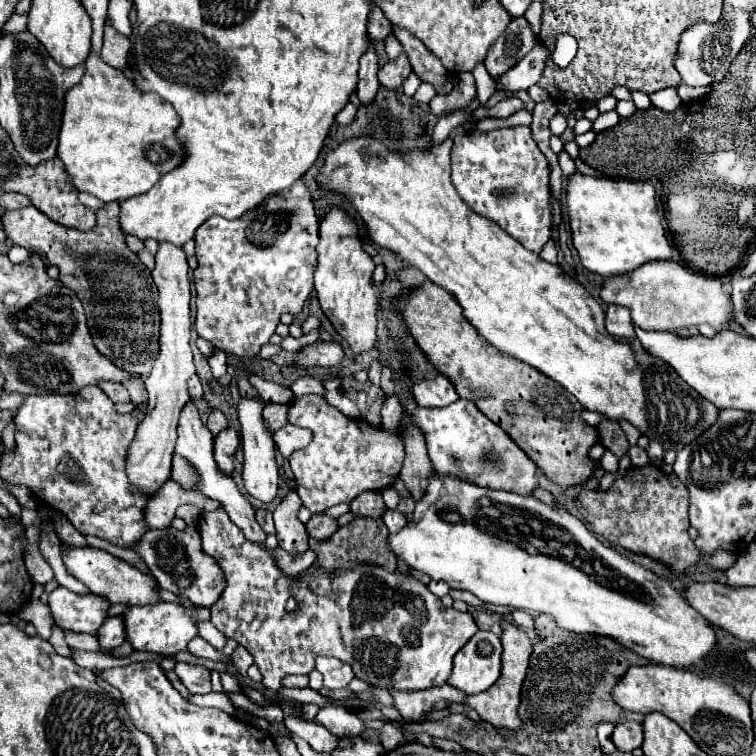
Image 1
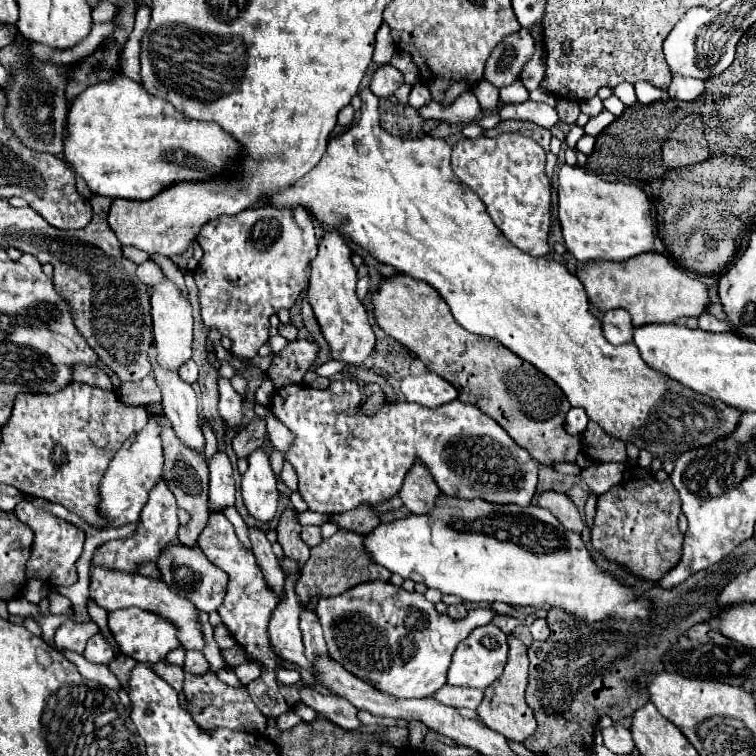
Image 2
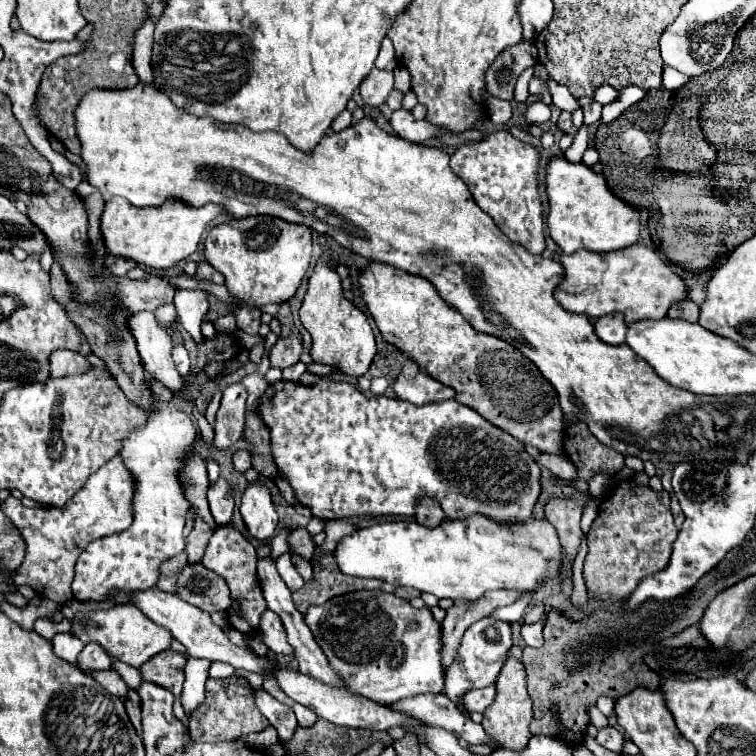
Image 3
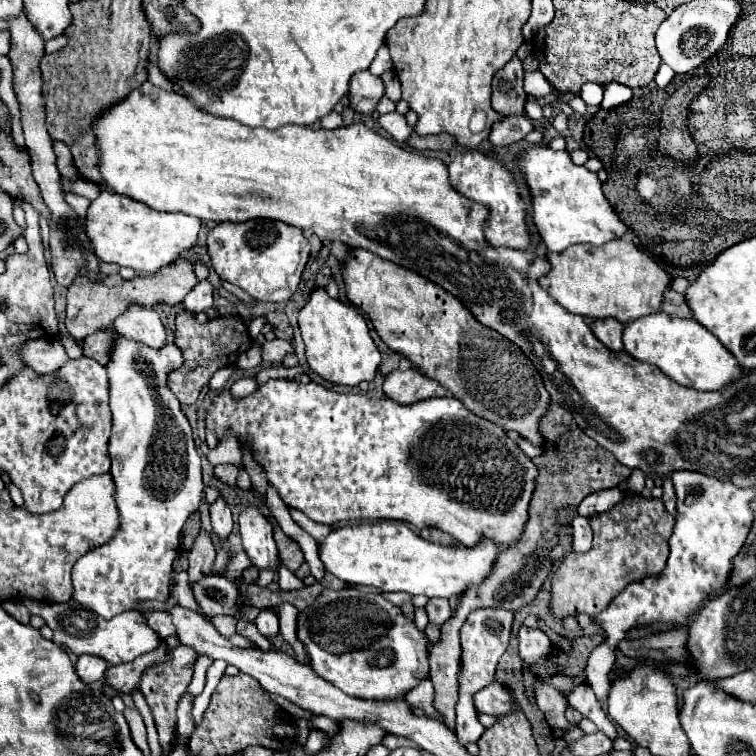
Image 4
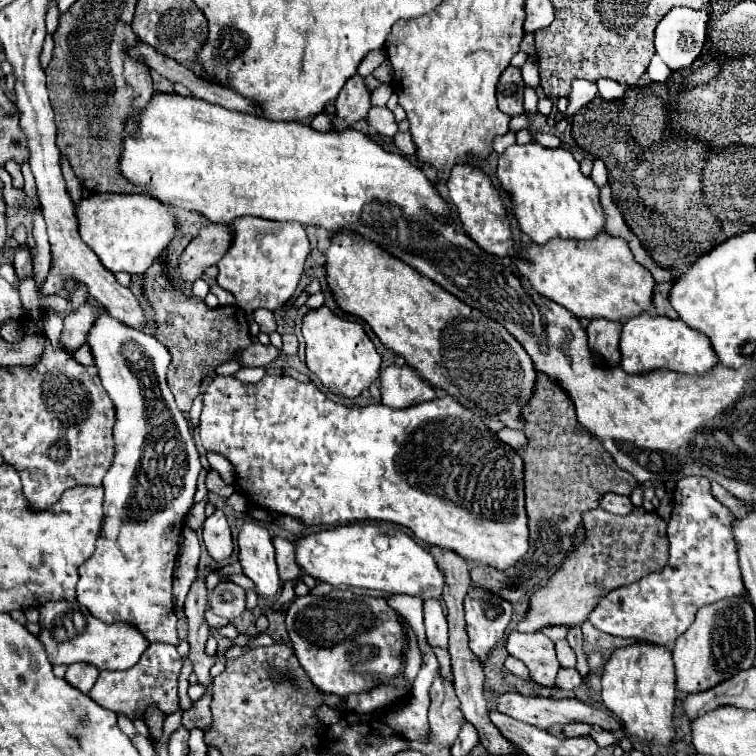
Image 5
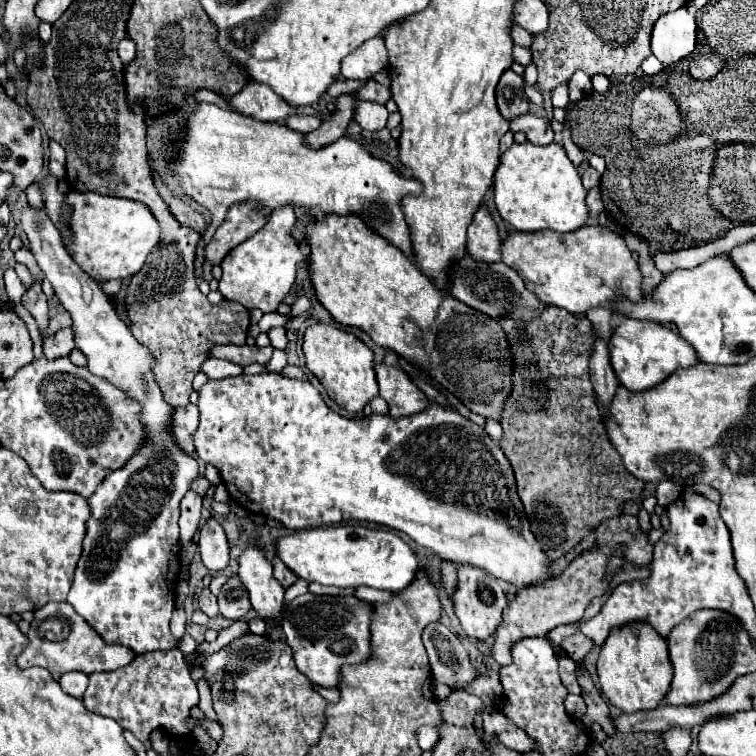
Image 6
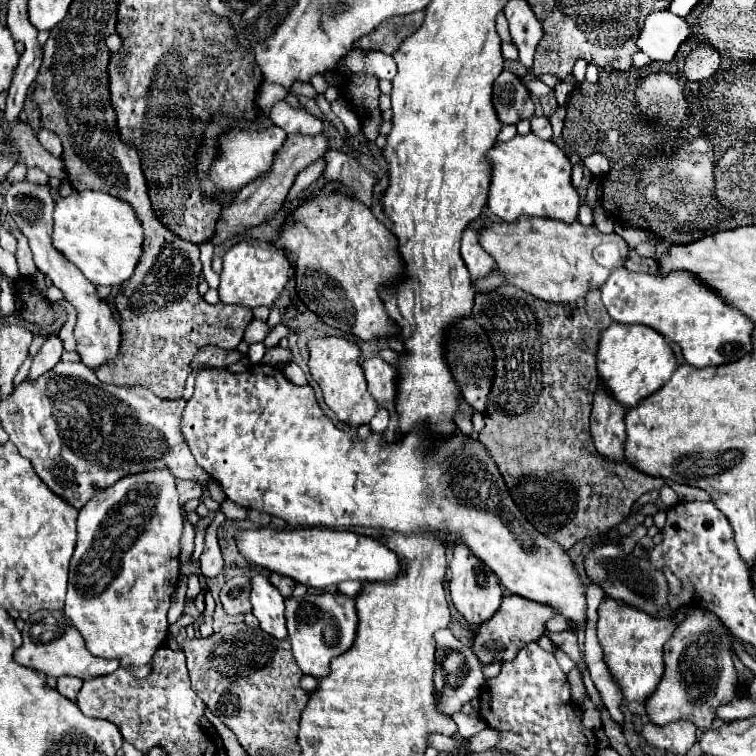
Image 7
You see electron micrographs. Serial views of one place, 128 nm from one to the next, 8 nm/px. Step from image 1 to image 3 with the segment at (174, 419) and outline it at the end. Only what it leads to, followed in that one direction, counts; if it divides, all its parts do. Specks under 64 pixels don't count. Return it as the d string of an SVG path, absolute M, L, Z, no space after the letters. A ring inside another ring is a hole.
M164 304L160 308L156 308L154 312L156 320L160 326L166 328L168 336L174 340L174 326L176 326L176 320L178 320L178 314L176 314L176 306L174 304ZM116 454L98 472L94 472L88 478L84 488L64 508L26 508L14 496L10 496L6 502L2 502L4 514L18 526L20 534L26 540L24 564L14 574L16 586L30 586L36 590L36 594L50 598L56 604L68 604L74 598L70 584L72 584L72 576L74 576L76 558L80 558L80 552L84 552L84 548L92 540L122 532L132 524L132 492L136 492L136 480L132 480L132 474L128 472L128 468L124 468L124 460L120 460L120 456Z

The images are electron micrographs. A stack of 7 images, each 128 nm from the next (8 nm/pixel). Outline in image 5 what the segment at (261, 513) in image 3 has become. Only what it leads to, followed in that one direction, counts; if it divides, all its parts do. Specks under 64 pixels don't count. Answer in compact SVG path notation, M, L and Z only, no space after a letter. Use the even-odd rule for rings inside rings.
M244 522L238 534L238 546L240 546L240 564L244 568L244 574L254 580L256 592L260 596L274 596L278 590L278 568L274 558L274 546L268 530L264 526L258 526L256 522Z

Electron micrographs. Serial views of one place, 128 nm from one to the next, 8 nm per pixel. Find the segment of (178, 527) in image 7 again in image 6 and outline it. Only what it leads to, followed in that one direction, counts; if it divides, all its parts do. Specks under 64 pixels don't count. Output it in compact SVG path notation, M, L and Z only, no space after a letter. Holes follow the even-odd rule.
M26 208L22 212L22 230L28 236L30 250L40 266L40 270L46 274L48 282L54 286L56 296L60 298L62 306L72 316L72 328L76 332L76 348L82 350L88 358L88 370L94 372L100 378L106 378L116 388L120 388L130 400L136 400L142 406L140 422L146 430L146 442L136 450L136 454L118 470L110 472L102 484L96 488L96 492L88 498L92 516L88 520L88 532L84 538L84 552L76 566L74 584L68 592L68 604L76 608L76 612L88 620L88 624L108 642L108 644L124 644L132 648L136 654L144 654L150 650L168 650L178 648L180 640L172 636L170 632L170 618L174 610L174 586L180 572L180 560L178 560L178 518L180 518L180 500L190 490L190 484L198 478L200 466L198 460L184 452L172 434L172 420L174 420L174 406L168 406L164 400L160 386L156 386L154 378L154 364L156 356L150 352L148 346L140 344L126 322L122 322L112 308L108 296L100 290L96 280L88 280L84 272L80 272L80 266L64 252L62 238L46 212L34 212L32 208Z

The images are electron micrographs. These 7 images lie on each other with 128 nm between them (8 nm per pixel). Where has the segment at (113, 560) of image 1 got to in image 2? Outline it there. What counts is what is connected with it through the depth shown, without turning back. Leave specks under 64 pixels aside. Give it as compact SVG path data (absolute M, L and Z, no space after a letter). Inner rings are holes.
M90 566L90 596L96 600L96 604L100 608L104 608L108 612L118 610L118 608L130 608L130 606L138 606L142 610L156 612L180 628L178 638L186 650L202 650L202 646L204 646L198 612L196 612L194 604L176 596L174 592L170 592L170 588L158 578L148 578L148 576L140 576L140 574L132 574L132 572L108 572L108 568Z

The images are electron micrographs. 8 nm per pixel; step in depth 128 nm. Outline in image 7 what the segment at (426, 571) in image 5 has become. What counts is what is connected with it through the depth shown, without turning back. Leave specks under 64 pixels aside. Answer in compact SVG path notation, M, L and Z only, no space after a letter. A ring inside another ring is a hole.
M254 528L238 532L236 542L248 562L290 576L304 586L328 588L346 580L394 582L402 570L400 558L384 542L350 530L297 528L276 532L271 528Z

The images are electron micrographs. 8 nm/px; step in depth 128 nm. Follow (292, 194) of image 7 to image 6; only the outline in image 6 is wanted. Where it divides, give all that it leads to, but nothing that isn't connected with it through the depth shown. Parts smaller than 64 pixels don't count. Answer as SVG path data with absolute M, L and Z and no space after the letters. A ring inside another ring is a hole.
M290 206L274 210L270 216L266 216L264 228L228 252L220 264L222 278L218 288L226 300L234 300L246 310L258 308L262 312L276 312L278 304L294 284L298 264L304 260L304 254L298 248L298 240L292 236L294 224L296 216Z

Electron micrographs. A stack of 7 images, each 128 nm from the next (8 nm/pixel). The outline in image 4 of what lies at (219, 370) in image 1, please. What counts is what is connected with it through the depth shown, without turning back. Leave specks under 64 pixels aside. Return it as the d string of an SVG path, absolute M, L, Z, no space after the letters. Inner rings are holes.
M240 378L240 380L236 380L236 382L230 386L230 392L232 392L232 398L234 398L234 400L246 398L246 396L250 396L254 390L256 390L256 380L254 380L254 378ZM228 430L218 446L214 450L210 450L207 458L214 466L219 464L240 464L242 462L242 450L240 450L240 440L236 438L236 434L232 430Z

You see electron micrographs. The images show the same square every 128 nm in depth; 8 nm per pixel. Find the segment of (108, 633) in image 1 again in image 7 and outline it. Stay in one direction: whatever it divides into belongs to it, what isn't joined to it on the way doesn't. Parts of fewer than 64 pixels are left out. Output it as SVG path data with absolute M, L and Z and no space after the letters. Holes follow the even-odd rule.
M60 676L60 678L58 678L56 690L58 690L62 696L70 698L70 700L76 698L76 694L80 692L80 688L82 688L82 680L80 680L80 678L74 678L74 676Z

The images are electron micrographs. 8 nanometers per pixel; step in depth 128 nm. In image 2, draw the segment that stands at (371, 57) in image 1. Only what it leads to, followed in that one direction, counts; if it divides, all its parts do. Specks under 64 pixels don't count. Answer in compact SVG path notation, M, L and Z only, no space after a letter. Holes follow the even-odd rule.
M370 88L360 90L358 94L362 98L362 116L360 122L348 130L342 136L336 136L328 142L328 150L322 156L322 160L312 168L312 172L308 172L304 178L300 178L294 186L290 186L288 190L282 190L278 194L272 194L270 204L274 204L276 208L286 208L286 206L306 206L320 222L324 222L328 228L338 230L344 238L350 238L352 242L356 242L358 246L366 248L378 262L382 264L390 264L396 270L416 278L416 280L424 280L428 282L432 288L436 288L440 292L440 296L446 300L446 304L450 306L456 322L460 322L462 328L466 328L472 334L484 336L484 338L492 338L496 342L500 342L502 346L508 346L516 356L520 356L522 360L534 364L540 372L544 372L548 378L552 378L562 392L566 394L566 398L570 400L572 406L580 406L586 410L588 418L594 420L596 424L600 424L608 434L624 440L624 442L634 442L638 448L646 448L652 456L680 456L682 452L686 452L688 448L696 448L696 446L706 446L726 434L730 434L736 428L736 422L740 418L740 410L724 406L724 402L716 402L708 396L700 396L698 392L692 392L690 388L684 388L682 384L676 384L676 380L672 380L670 376L664 376L662 372L656 372L654 368L648 368L648 364L644 364L640 352L636 352L636 344L624 344L624 346L614 346L610 344L604 334L602 334L602 322L592 314L590 310L590 300L584 292L582 282L570 274L566 270L566 266L562 266L556 260L548 260L544 258L532 258L526 252L522 252L520 248L516 248L512 242L508 242L504 238L504 234L496 228L496 224L492 222L492 218L486 214L484 204L480 202L480 198L460 180L456 180L452 168L450 168L450 146L442 140L442 138L432 138L432 136L424 136L424 138L416 138L416 140L408 140L408 138L396 138L390 136L386 130L380 128L378 122L378 98L372 94Z

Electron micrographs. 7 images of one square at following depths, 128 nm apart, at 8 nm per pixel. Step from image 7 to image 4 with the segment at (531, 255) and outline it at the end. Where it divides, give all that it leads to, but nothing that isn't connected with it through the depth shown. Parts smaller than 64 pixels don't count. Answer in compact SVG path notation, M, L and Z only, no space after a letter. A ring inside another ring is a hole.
M626 238L612 240L600 248L592 248L592 244L574 244L562 254L550 252L548 260L552 270L540 278L540 286L570 314L588 318L612 316L628 324L640 316L656 314L672 282L672 276L650 254Z

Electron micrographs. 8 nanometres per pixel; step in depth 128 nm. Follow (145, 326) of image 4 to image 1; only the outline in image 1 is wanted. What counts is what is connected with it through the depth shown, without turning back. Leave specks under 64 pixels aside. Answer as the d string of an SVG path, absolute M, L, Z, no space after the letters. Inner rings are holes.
M188 402L182 408L182 414L180 414L176 454L180 454L184 460L188 460L188 464L192 464L192 468L196 470L198 492L212 498L212 500L218 500L222 504L222 508L228 512L228 516L234 520L234 524L238 524L242 528L242 532L244 532L244 536L248 536L248 540L252 540L252 542L264 542L266 540L266 532L262 532L262 528L254 520L254 508L252 508L250 500L238 490L234 476L226 474L226 472L220 472L220 468L218 468L216 460L214 460L214 436L202 424L202 420L198 416L198 410L196 410L196 406L192 402Z

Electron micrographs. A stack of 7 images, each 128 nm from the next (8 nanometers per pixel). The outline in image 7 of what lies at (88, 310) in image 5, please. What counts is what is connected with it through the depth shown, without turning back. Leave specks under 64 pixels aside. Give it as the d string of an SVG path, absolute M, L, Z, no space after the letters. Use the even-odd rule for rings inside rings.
M50 336L42 344L40 352L34 356L34 362L32 362L32 368L30 368L30 376L28 378L38 378L40 374L48 372L56 362L60 362L62 352L64 352L62 348L64 348L64 344L62 344L60 336Z

